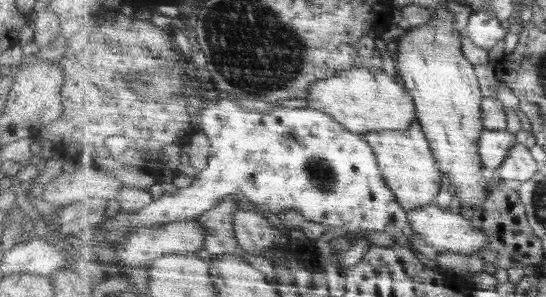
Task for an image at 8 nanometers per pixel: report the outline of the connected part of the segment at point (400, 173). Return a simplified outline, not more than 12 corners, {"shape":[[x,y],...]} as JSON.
{"shape":[[418,119],[363,134],[409,212],[436,202],[442,166]]}

